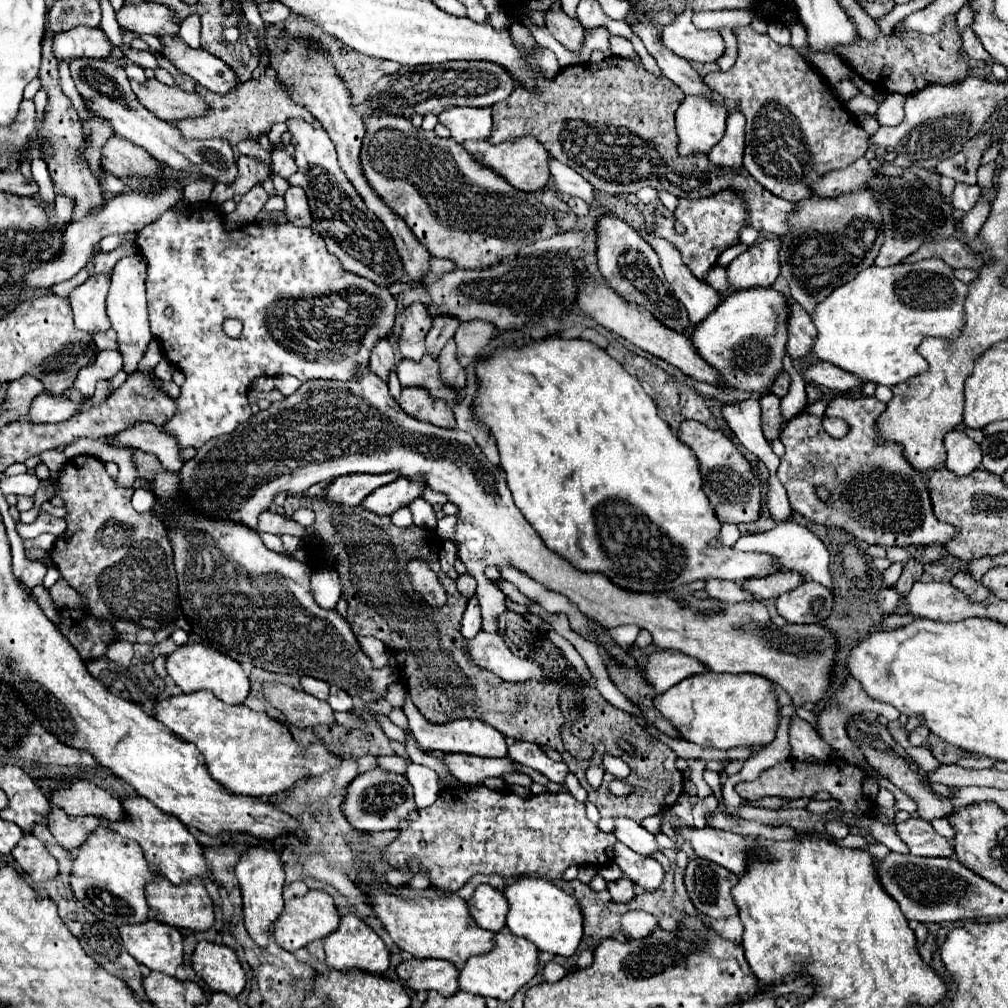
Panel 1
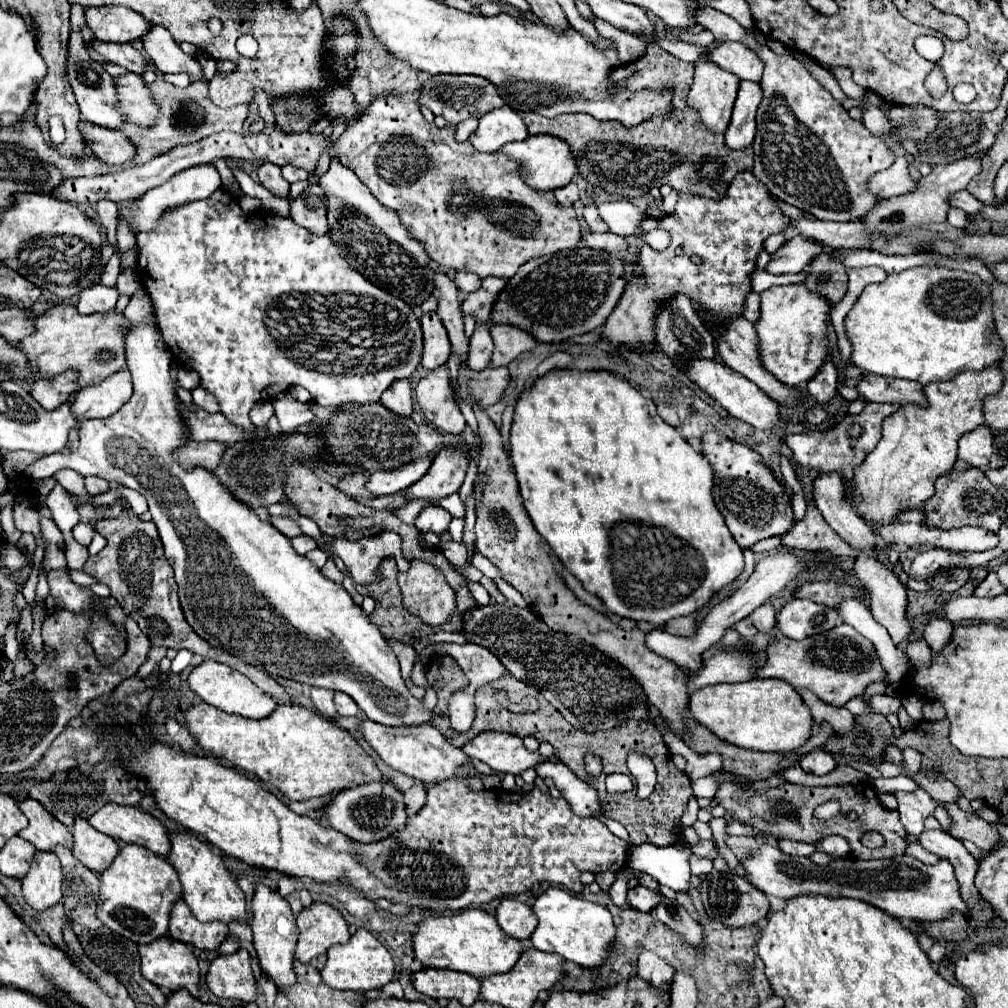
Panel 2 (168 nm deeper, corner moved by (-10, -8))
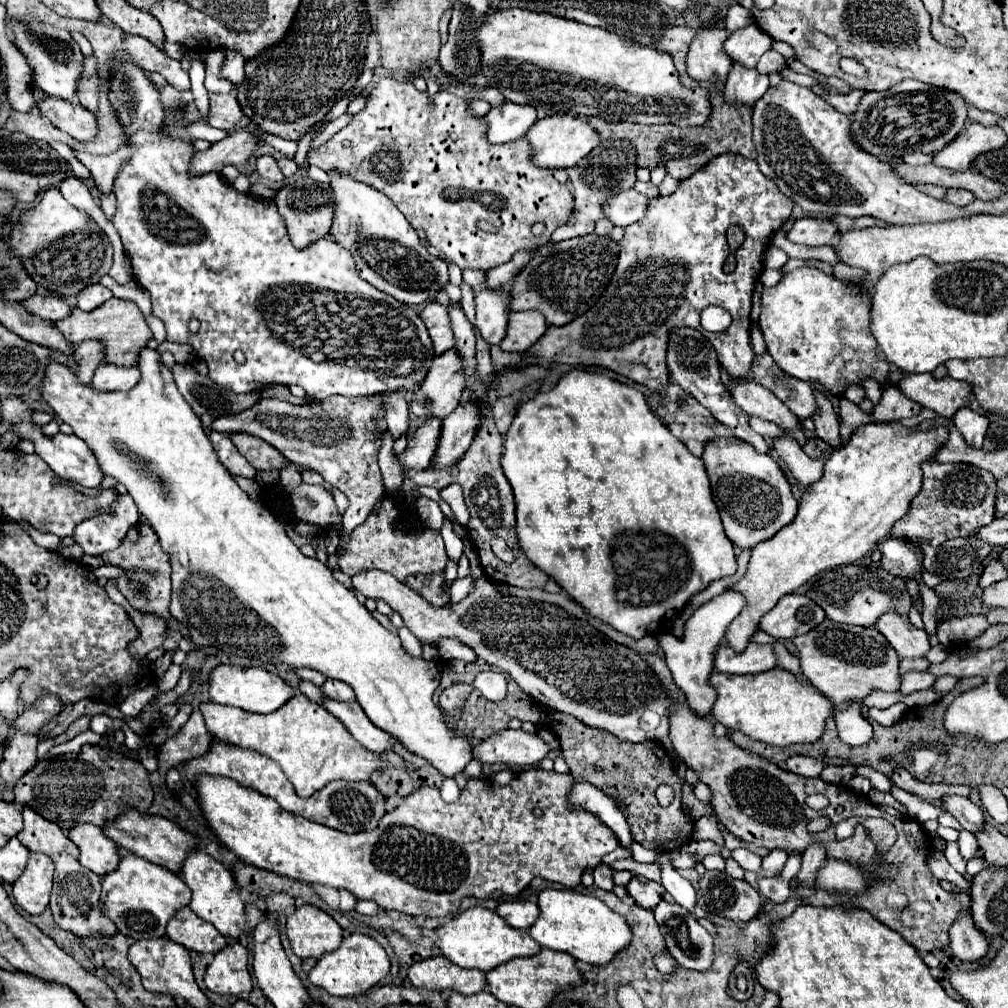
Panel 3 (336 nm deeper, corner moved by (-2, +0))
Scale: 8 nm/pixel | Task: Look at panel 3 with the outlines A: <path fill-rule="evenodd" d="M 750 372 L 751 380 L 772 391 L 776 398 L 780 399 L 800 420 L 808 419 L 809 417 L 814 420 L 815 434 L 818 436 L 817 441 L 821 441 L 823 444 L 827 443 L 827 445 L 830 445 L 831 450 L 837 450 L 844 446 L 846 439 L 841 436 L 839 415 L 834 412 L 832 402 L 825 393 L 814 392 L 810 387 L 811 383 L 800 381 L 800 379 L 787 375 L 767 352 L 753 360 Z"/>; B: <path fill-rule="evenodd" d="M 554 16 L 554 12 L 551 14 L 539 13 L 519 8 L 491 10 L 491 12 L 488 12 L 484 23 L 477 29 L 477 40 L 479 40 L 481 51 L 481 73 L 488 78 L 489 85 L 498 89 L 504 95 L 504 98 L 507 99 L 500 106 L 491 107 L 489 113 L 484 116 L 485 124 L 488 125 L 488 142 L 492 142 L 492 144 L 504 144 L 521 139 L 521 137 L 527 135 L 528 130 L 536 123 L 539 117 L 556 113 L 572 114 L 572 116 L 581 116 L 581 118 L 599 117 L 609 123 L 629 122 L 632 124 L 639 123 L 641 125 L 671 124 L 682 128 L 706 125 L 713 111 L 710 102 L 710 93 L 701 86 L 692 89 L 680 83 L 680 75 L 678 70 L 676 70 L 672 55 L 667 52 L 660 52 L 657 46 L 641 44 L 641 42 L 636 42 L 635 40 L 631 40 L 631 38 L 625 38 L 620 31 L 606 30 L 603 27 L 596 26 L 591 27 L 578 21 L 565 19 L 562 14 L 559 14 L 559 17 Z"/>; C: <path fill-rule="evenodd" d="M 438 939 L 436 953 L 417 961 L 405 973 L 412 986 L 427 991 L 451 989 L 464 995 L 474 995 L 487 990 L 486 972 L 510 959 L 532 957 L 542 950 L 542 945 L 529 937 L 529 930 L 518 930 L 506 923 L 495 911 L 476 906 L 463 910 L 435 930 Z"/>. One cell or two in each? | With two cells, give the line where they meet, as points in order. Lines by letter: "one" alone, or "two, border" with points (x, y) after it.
A: two, border (815, 392), (814, 396), (818, 411), (812, 417)
B: two, border (506, 100), (520, 104), (530, 104), (541, 115)
C: two, border (437, 952), (460, 966), (478, 968), (485, 973)

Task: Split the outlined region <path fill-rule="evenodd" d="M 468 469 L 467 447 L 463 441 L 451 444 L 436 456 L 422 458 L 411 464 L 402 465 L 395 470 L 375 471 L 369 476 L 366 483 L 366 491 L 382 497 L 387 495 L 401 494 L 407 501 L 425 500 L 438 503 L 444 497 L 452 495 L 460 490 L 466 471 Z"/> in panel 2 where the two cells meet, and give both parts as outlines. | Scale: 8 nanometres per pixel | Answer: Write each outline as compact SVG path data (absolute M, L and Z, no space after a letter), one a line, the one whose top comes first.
M463 441L451 444L433 456L427 473L401 491L407 501L425 500L438 503L460 490L468 469L467 447Z
M430 456L413 461L411 464L402 465L395 470L372 472L366 483L366 491L376 497L393 493L401 494L401 491L406 490L427 473L432 461L433 456Z

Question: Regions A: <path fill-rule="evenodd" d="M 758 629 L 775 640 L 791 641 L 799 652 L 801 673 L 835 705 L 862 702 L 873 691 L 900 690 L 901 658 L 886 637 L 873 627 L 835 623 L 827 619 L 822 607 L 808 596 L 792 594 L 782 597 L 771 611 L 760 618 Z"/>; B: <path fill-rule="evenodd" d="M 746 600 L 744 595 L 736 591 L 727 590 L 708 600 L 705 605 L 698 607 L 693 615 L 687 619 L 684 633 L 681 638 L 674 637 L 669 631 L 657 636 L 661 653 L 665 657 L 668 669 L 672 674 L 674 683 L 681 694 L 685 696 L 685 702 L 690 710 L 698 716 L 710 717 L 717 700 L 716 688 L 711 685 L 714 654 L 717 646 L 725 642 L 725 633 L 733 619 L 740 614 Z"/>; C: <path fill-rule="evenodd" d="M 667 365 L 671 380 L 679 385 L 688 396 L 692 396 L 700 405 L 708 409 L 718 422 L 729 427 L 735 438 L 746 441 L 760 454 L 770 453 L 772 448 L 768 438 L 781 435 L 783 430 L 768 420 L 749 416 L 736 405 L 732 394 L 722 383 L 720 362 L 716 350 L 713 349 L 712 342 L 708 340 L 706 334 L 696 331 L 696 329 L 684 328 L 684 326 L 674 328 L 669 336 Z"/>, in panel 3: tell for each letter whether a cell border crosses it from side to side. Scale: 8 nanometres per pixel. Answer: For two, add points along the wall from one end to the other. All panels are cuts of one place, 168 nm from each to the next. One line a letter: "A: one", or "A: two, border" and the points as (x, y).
A: two, border (826, 617), (803, 634), (794, 636), (790, 640)
B: one
C: two, border (749, 416), (749, 426), (767, 439)

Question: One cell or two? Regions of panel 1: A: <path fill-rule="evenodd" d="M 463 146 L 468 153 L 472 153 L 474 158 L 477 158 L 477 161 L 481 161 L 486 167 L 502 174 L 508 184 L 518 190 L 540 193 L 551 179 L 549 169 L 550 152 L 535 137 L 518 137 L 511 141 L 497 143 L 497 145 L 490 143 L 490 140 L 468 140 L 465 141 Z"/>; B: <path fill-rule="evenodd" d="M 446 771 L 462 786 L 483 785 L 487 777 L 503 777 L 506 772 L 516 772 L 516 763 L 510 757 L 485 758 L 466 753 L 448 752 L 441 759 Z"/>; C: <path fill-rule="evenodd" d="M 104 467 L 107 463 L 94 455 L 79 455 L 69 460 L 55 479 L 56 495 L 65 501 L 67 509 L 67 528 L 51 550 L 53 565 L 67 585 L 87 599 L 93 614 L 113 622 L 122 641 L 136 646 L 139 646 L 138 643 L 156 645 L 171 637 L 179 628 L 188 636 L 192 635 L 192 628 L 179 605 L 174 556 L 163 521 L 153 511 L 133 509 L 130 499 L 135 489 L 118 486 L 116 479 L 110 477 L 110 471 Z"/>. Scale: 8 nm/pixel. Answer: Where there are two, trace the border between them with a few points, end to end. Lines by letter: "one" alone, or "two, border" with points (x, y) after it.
A: one
B: one
C: one

